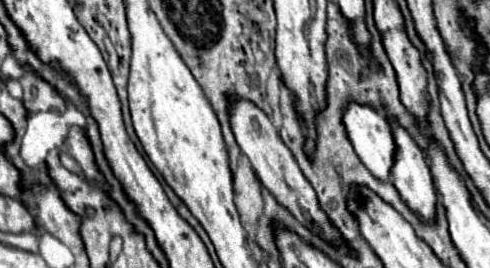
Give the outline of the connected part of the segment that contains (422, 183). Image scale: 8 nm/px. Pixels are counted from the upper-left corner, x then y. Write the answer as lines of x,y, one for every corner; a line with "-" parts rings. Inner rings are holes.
386,116
386,122
392,128
392,136
394,136
394,144
396,144
396,154
394,154
394,166
392,166
392,184
396,186
396,190
400,192
402,200
416,212
420,214
424,220
432,220
434,218
434,208
436,208
436,188
432,186
432,174
428,170
428,162
424,158
424,152
420,150
420,146
414,142
414,138
410,136
410,132
406,128
402,128
394,116

